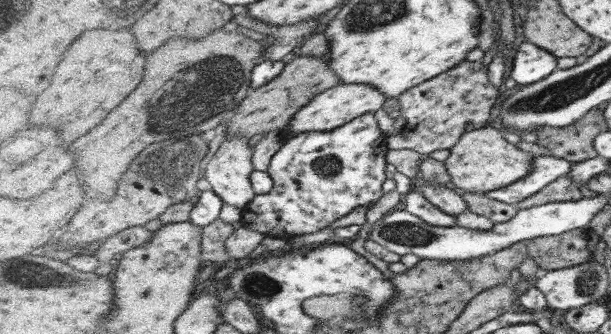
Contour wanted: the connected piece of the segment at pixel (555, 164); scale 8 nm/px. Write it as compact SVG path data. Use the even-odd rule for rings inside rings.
M549 155L548 157L534 157L534 170L527 178L517 181L504 189L488 192L486 197L506 204L515 204L533 197L539 191L547 188L551 183L569 174L574 163L564 158Z

